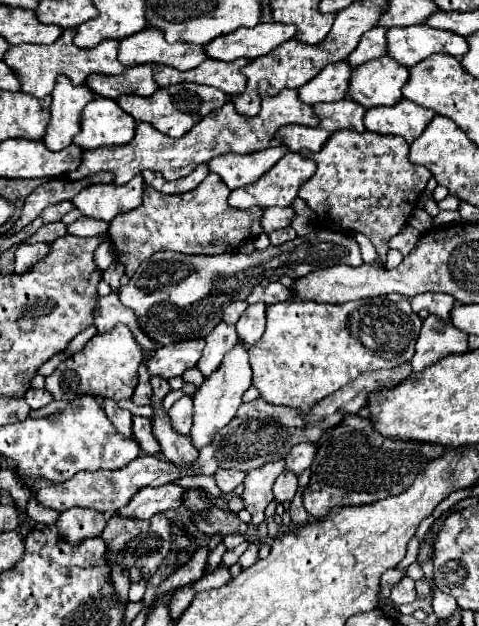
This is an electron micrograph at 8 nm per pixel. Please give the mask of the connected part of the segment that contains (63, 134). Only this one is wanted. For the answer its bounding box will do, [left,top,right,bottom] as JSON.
[44,75,94,151]

